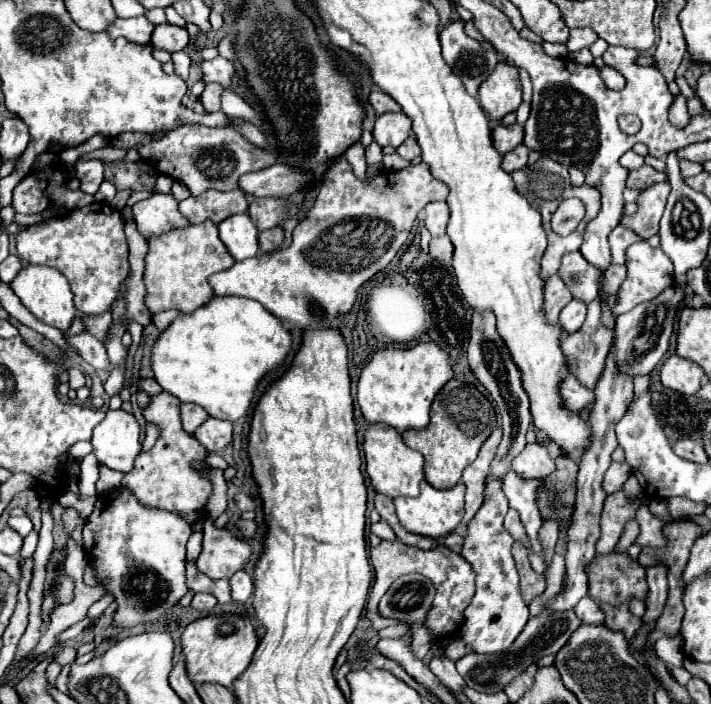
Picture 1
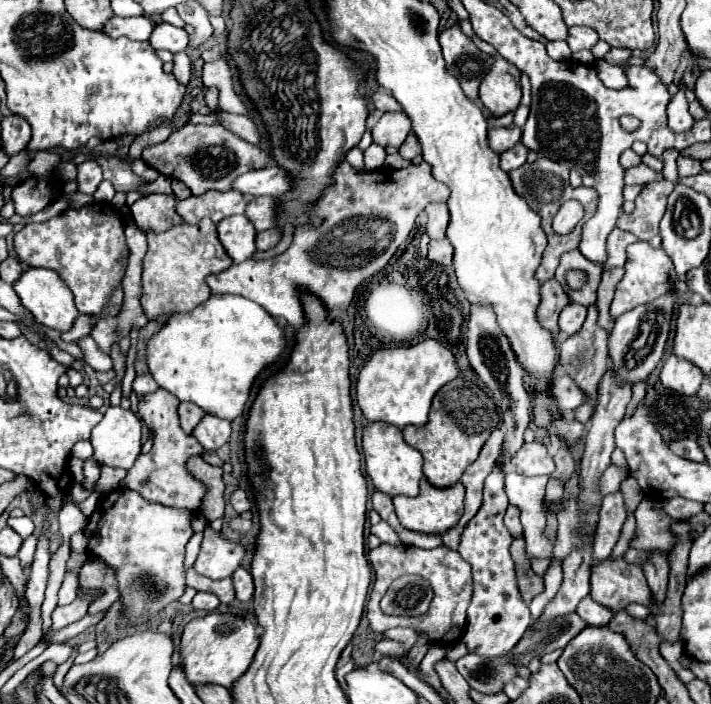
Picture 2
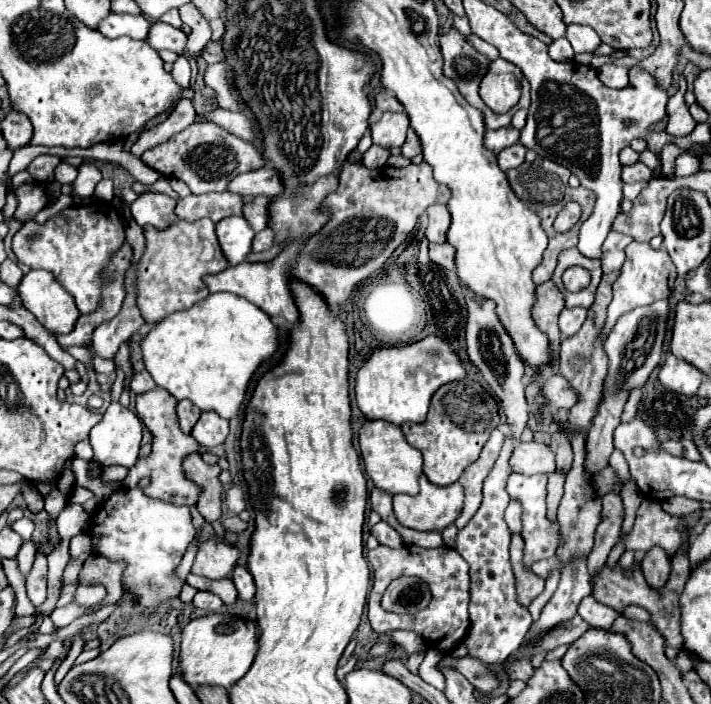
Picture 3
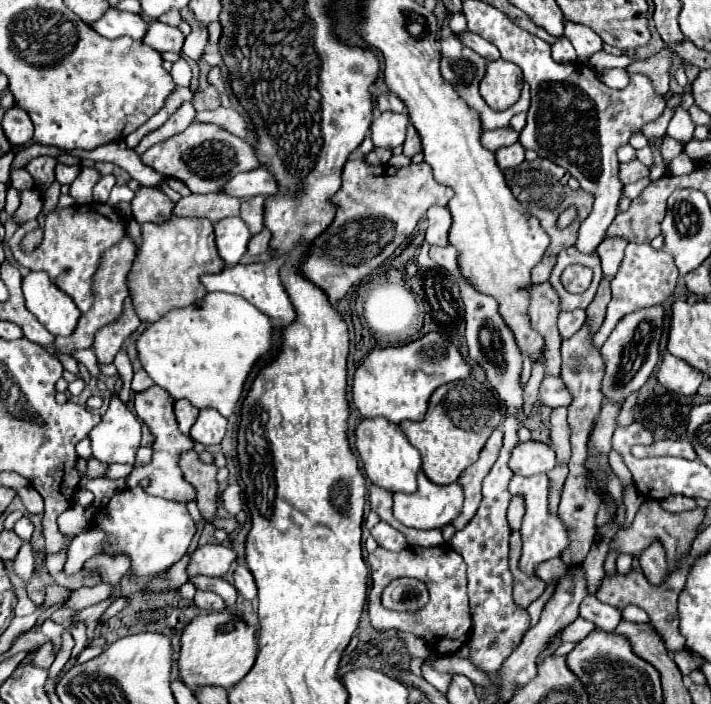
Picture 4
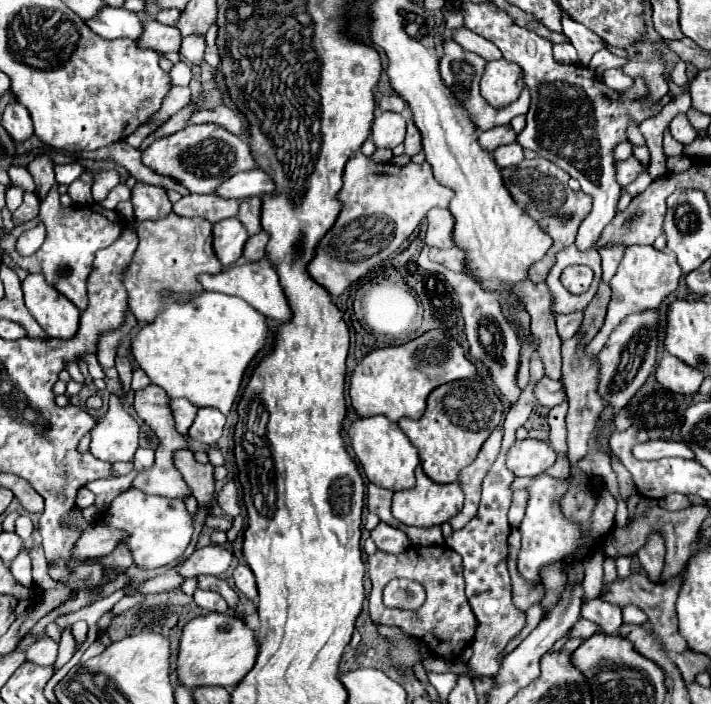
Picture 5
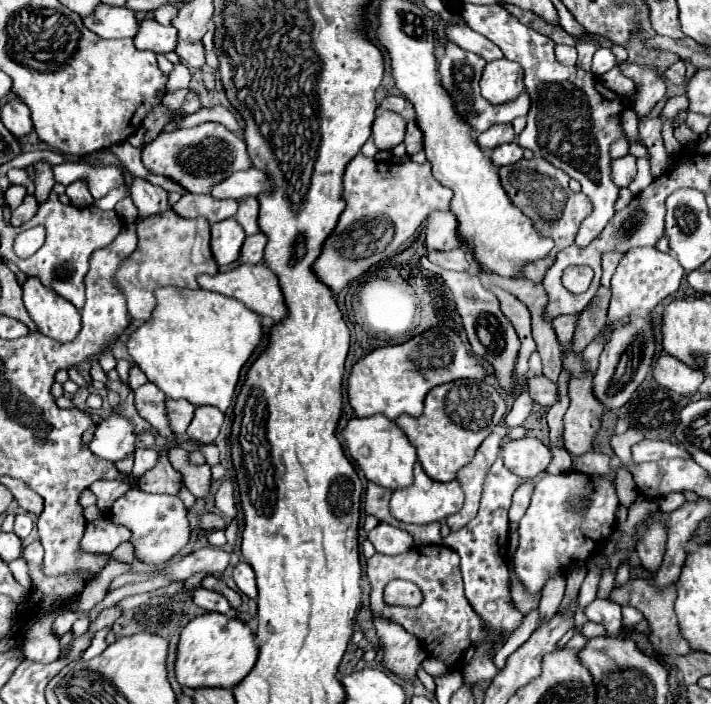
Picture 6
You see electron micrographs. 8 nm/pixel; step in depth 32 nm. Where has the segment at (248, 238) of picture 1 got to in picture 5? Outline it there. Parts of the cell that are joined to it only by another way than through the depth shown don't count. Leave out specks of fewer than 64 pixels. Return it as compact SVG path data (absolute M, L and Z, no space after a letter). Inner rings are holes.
M228 218L214 224L214 250L224 266L232 266L244 252L248 232L238 218Z

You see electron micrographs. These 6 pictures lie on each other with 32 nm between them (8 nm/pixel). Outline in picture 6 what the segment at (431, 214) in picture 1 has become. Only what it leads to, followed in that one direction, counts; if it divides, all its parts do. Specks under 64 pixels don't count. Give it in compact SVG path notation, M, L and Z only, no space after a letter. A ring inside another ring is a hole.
M436 210L428 216L426 228L426 246L430 250L454 250L462 248L462 242L456 236L456 216L452 212Z

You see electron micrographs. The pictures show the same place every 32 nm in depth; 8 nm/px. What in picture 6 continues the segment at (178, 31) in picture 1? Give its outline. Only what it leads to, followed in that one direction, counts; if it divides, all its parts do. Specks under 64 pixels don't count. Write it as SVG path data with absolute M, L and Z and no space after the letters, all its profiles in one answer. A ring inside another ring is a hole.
M148 18L140 24L140 32L134 38L136 48L152 50L156 54L166 54L178 46L178 30L174 26L162 26L154 18Z

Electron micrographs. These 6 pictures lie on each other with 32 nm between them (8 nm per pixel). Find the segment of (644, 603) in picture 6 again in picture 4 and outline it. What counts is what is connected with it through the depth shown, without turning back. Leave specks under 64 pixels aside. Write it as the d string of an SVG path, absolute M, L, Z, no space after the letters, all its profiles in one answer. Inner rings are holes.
M680 560L676 570L668 576L668 580L662 584L662 586L652 586L644 576L642 572L638 570L630 570L628 574L614 574L614 576L608 576L604 574L602 582L600 582L600 588L596 590L596 598L604 604L610 604L618 610L624 610L628 604L636 604L640 606L642 610L648 612L650 616L650 624L656 628L656 632L662 636L664 644L668 650L672 652L680 652L684 648L684 638L682 634L678 632L678 594L682 592L684 588L684 582L686 582L686 576L688 576L688 568L690 568L690 560Z

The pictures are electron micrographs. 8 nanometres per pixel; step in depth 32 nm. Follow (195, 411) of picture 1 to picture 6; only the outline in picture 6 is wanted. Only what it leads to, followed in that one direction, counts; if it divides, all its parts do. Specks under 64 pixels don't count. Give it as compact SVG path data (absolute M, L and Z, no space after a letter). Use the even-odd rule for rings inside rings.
M166 400L166 410L170 416L172 430L178 434L186 434L186 428L192 422L196 406L190 404L188 400Z

